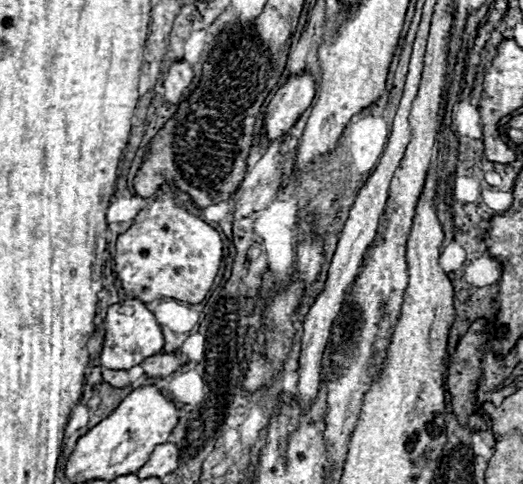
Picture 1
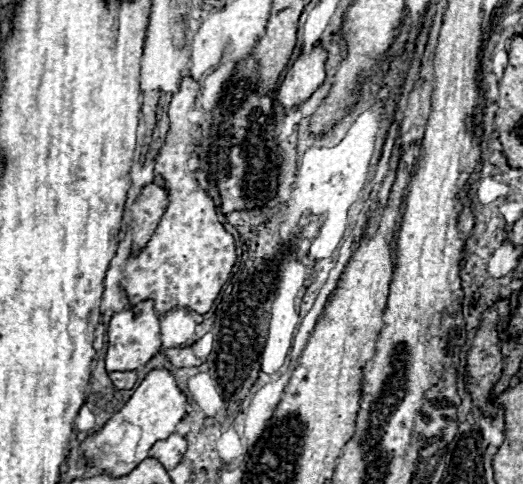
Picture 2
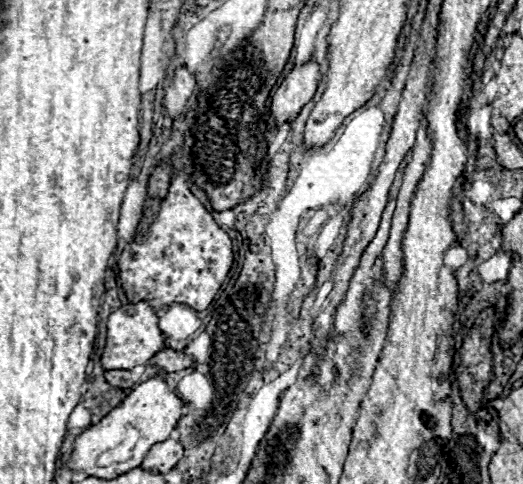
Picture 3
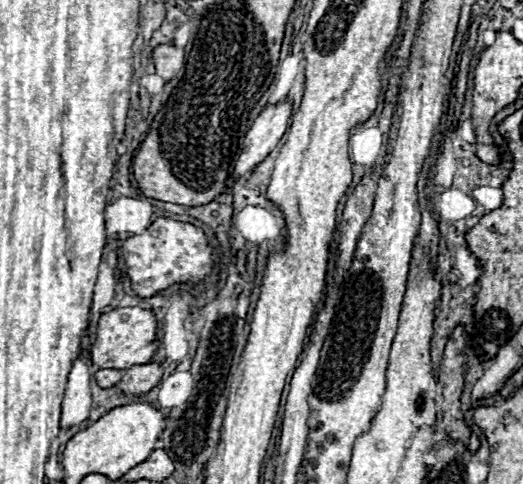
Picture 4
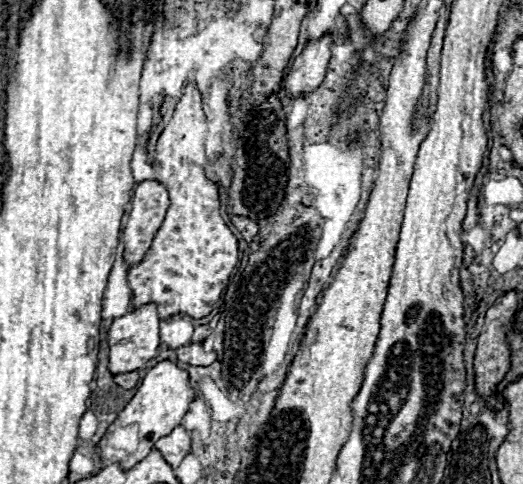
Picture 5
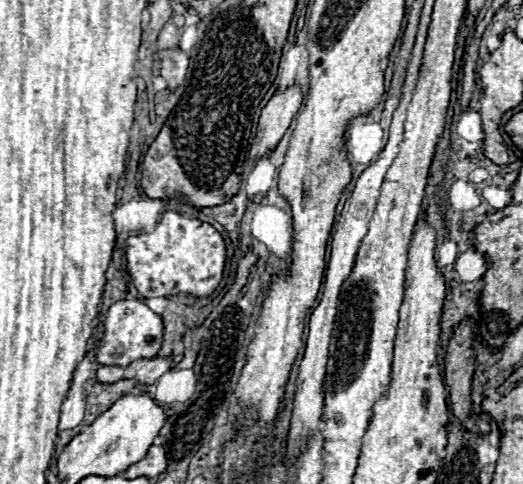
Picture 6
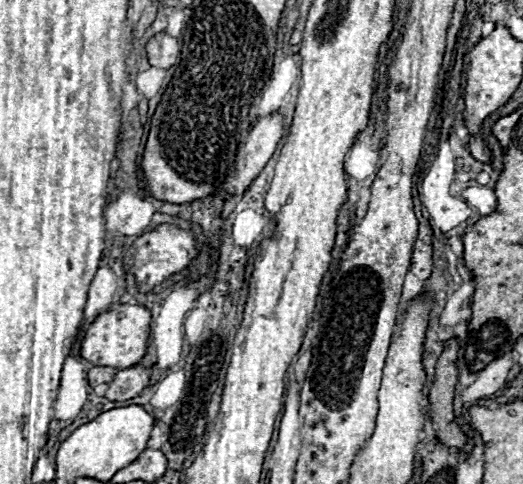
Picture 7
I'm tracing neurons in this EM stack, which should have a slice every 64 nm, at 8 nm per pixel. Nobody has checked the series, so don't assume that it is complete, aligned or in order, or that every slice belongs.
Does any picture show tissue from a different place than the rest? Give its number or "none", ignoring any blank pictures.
none

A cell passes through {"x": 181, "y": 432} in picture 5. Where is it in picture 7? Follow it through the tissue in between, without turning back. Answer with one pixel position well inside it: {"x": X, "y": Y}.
{"x": 152, "y": 464}

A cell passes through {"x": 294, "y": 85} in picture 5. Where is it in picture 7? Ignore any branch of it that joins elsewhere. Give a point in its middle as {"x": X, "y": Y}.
{"x": 266, "y": 134}

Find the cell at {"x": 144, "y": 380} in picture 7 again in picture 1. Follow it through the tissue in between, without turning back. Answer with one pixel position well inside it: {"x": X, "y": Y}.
{"x": 161, "y": 365}

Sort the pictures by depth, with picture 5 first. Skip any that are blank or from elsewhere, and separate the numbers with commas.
5, 2, 3, 1, 6, 4, 7

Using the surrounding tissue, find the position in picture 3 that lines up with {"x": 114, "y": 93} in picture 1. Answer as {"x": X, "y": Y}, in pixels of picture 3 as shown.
{"x": 115, "y": 93}

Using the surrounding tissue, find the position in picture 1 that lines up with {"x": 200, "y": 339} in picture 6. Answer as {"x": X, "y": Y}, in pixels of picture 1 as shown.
{"x": 195, "y": 339}

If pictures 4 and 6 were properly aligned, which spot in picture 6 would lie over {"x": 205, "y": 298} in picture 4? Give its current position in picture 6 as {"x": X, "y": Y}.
{"x": 206, "y": 300}

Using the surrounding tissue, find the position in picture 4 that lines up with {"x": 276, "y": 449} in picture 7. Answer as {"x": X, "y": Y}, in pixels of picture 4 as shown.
{"x": 274, "y": 451}

